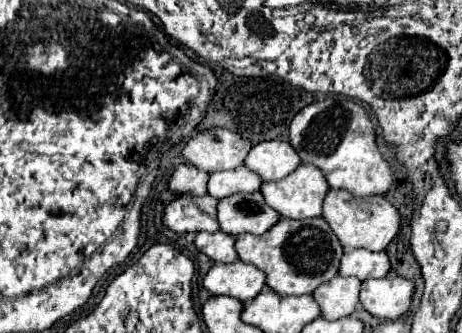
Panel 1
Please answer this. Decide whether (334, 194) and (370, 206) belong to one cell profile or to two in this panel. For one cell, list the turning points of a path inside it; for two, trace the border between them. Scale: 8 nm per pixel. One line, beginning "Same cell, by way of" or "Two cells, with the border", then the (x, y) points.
Same cell, by way of (348, 210)

